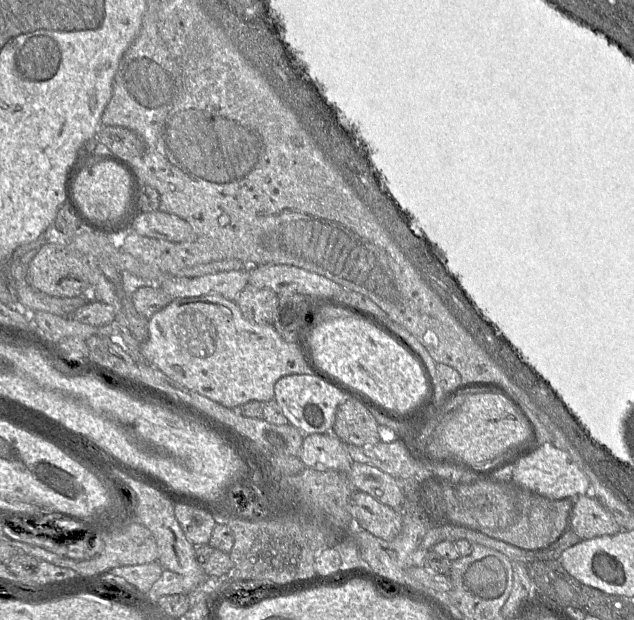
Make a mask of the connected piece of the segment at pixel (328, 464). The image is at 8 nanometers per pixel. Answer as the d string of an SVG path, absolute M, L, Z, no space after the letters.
M332 431L326 433L313 433L305 435L299 452L299 458L306 467L313 468L318 471L348 471L352 460L346 451L346 444L343 443Z

